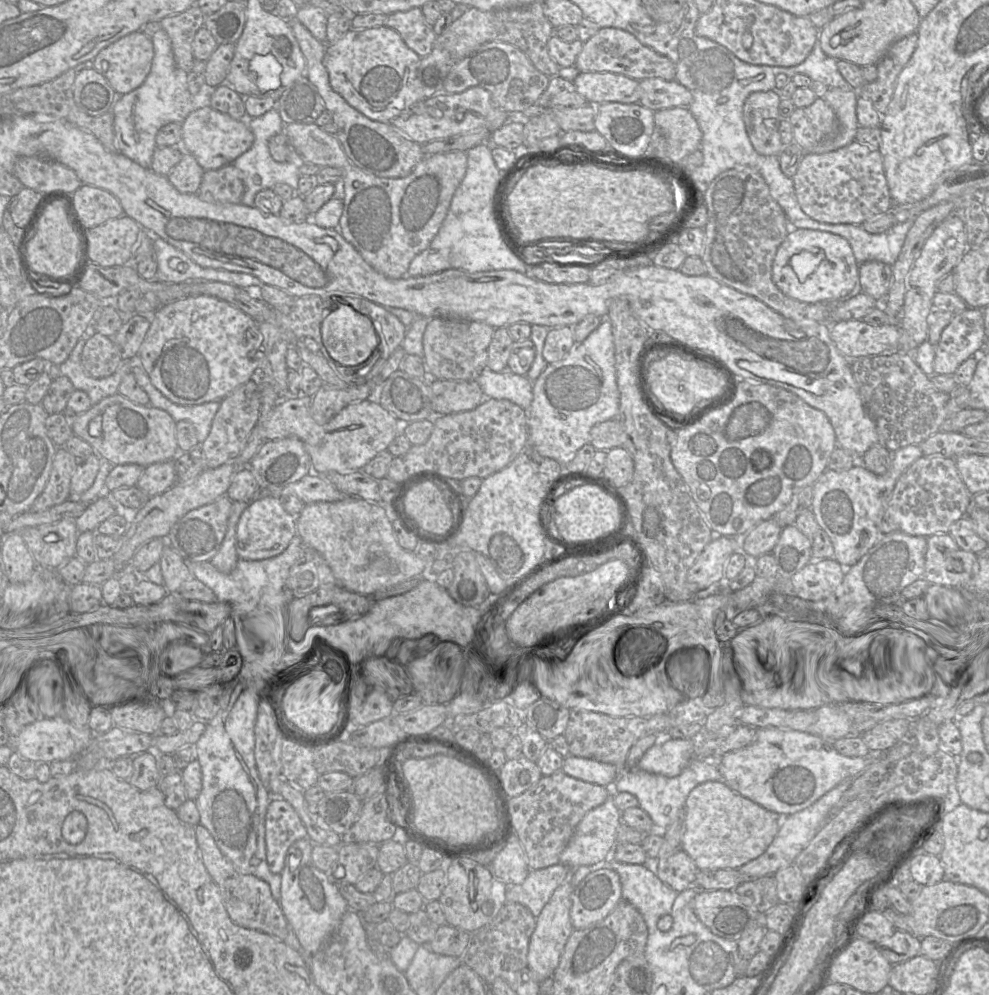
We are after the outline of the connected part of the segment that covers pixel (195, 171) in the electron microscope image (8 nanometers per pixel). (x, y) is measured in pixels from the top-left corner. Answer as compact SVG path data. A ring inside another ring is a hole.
M185 151L180 162L166 177L179 192L197 194L204 172L205 170L199 165L195 157Z

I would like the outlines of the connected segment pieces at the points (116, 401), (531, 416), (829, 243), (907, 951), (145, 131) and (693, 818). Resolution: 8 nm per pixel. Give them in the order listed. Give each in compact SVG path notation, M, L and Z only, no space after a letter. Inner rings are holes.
M119 392L102 399L89 410L68 417L75 436L88 442L102 460L113 465L138 464L147 467L173 460L178 455L176 422L164 410L151 405L138 405Z
M603 318L599 326L584 341L582 341L581 343L575 343L570 352L562 360L555 363L547 363L543 358L543 347L549 330L550 328L547 326L531 325L530 339L535 345L535 358L527 373L527 376L517 375L509 370L504 370L502 372L494 372L486 366L482 370L480 376L478 376L478 378L475 381L479 384L485 398L506 399L527 411L529 446L531 446L538 454L540 454L543 457L554 459L560 464L566 464L581 447L583 447L585 444L590 443L590 430L594 425L613 418L617 418L619 415L620 393L616 382L615 347L612 335L612 325L609 319Z
M790 229L774 257L772 280L785 295L805 303L848 299L860 291L859 265L849 242L812 229Z
M896 929L891 936L881 938L875 945L894 965L919 955L921 938Z
M158 30L152 37L154 56L151 69L144 82L129 93L118 95L112 105L114 114L115 146L118 152L138 163L144 168L151 168L156 144L156 135L161 127L172 123L182 123L185 118L198 107L199 96L192 95L187 87L187 72L179 69L174 60L171 40L165 30Z
M723 780L707 781L697 785L689 793L687 797L685 808L684 808L684 833L682 836L681 849L690 856L690 858L693 860L698 870L739 869L741 866L759 857L766 851L766 849L771 844L774 837L776 836L781 821L782 821L782 816L762 807L756 802L732 790Z

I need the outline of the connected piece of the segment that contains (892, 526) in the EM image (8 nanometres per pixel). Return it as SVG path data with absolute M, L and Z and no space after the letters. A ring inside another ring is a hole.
M923 455L898 478L890 495L880 530L883 535L901 531L923 537L948 533L950 526L967 516L972 506L973 495L958 472L955 459Z

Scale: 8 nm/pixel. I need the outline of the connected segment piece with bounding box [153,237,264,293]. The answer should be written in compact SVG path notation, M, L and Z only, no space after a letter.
M155 237L153 243L154 257L157 262L155 278L160 282L182 283L188 280L217 281L244 288L253 293L264 284L251 274L202 267L161 237Z

